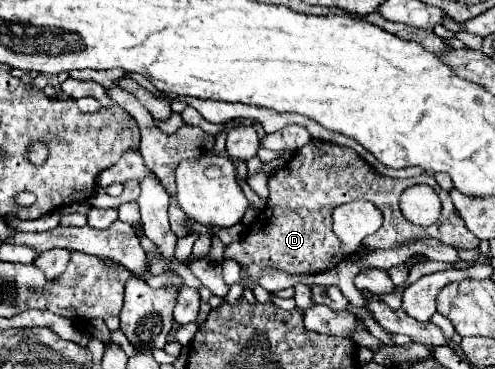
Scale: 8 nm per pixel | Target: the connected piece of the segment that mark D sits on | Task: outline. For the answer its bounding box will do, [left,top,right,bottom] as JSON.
[225,140,479,284]

